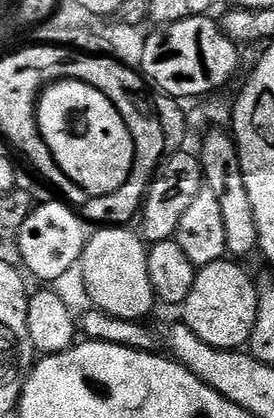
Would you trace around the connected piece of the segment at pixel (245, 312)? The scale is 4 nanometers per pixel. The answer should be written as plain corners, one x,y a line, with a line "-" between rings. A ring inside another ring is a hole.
221,260
214,264
199,267
194,280
194,288
190,288
190,296
186,296
182,307
183,325
190,327
194,336
198,336
206,344
219,350
240,350
247,347
250,336
254,332
254,324
258,320
257,283
243,270
241,263
236,260

